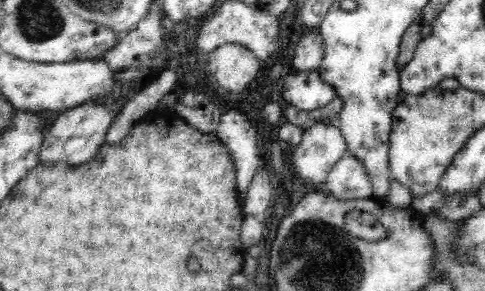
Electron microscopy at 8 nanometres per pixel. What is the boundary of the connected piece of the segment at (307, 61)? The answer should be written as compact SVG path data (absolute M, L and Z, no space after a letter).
M313 28L301 35L292 59L292 69L300 73L318 71L325 56L324 38L319 32L313 32Z

